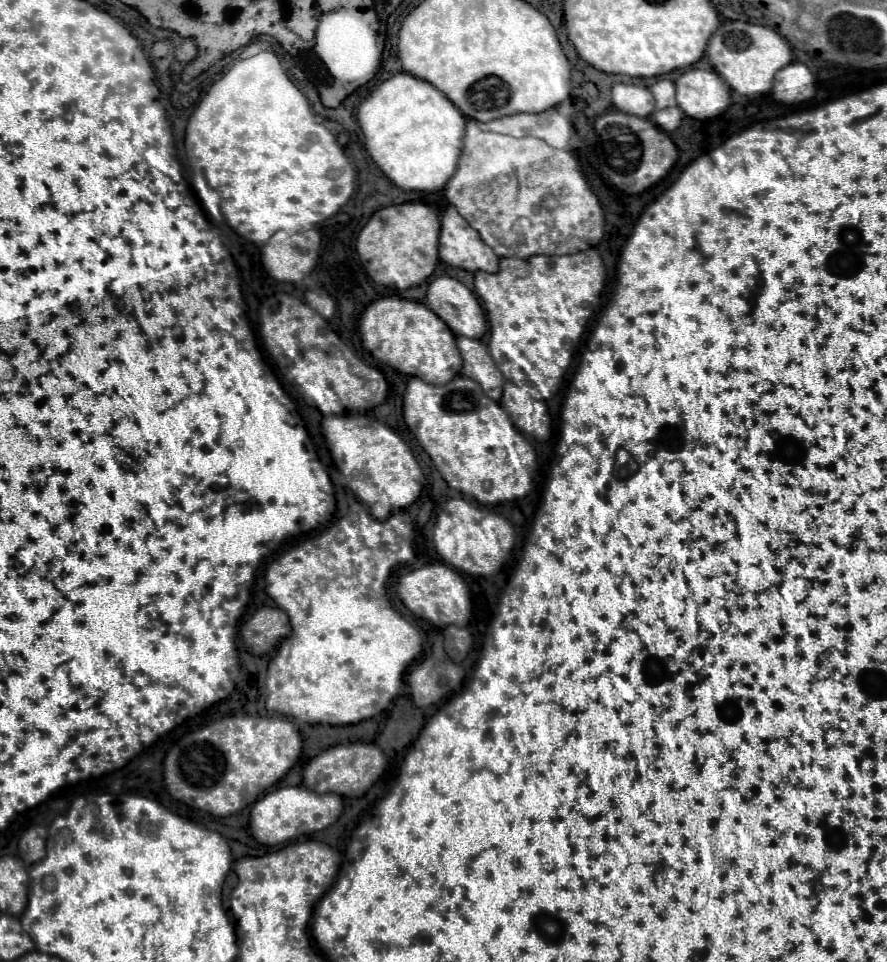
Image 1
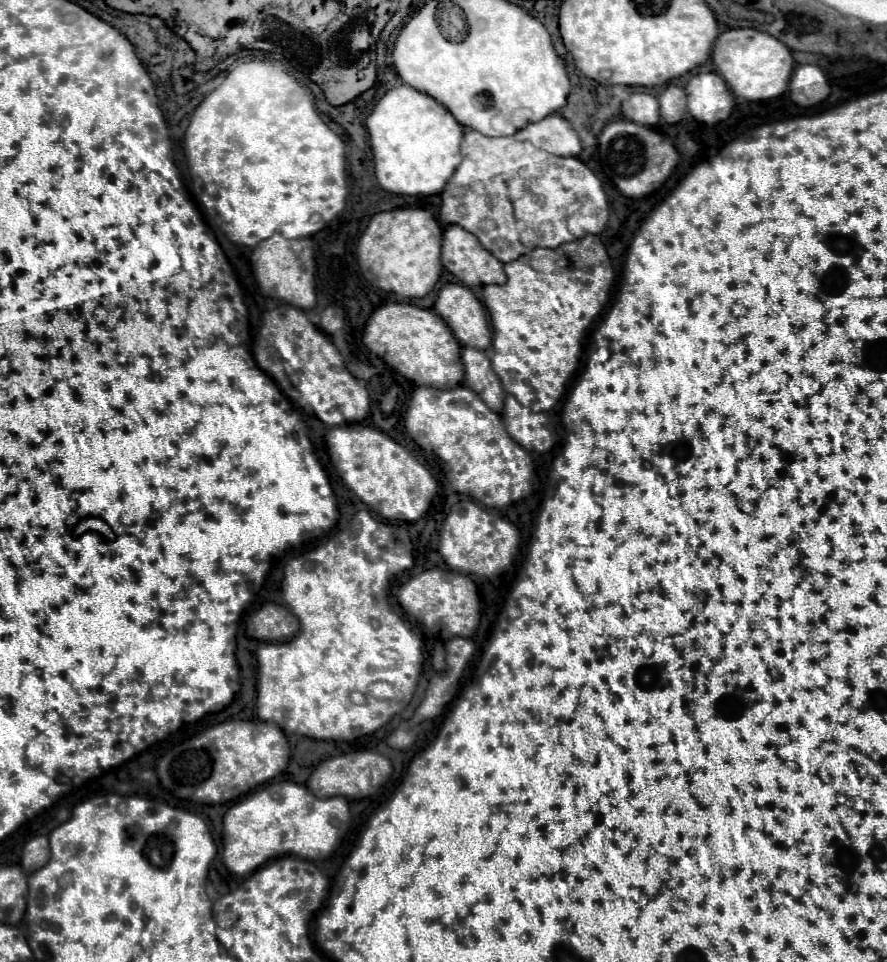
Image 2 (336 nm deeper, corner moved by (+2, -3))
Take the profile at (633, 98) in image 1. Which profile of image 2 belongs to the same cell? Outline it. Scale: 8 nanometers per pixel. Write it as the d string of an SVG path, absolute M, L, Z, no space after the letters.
M633 93L627 101L623 101L621 113L625 119L639 123L639 125L655 127L659 123L657 99L649 93Z

